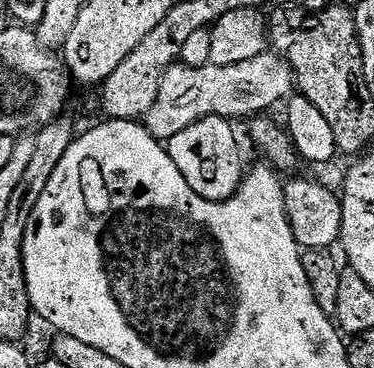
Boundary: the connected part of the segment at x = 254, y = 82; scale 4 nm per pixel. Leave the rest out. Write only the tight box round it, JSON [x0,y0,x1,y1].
[145,50,295,142]

